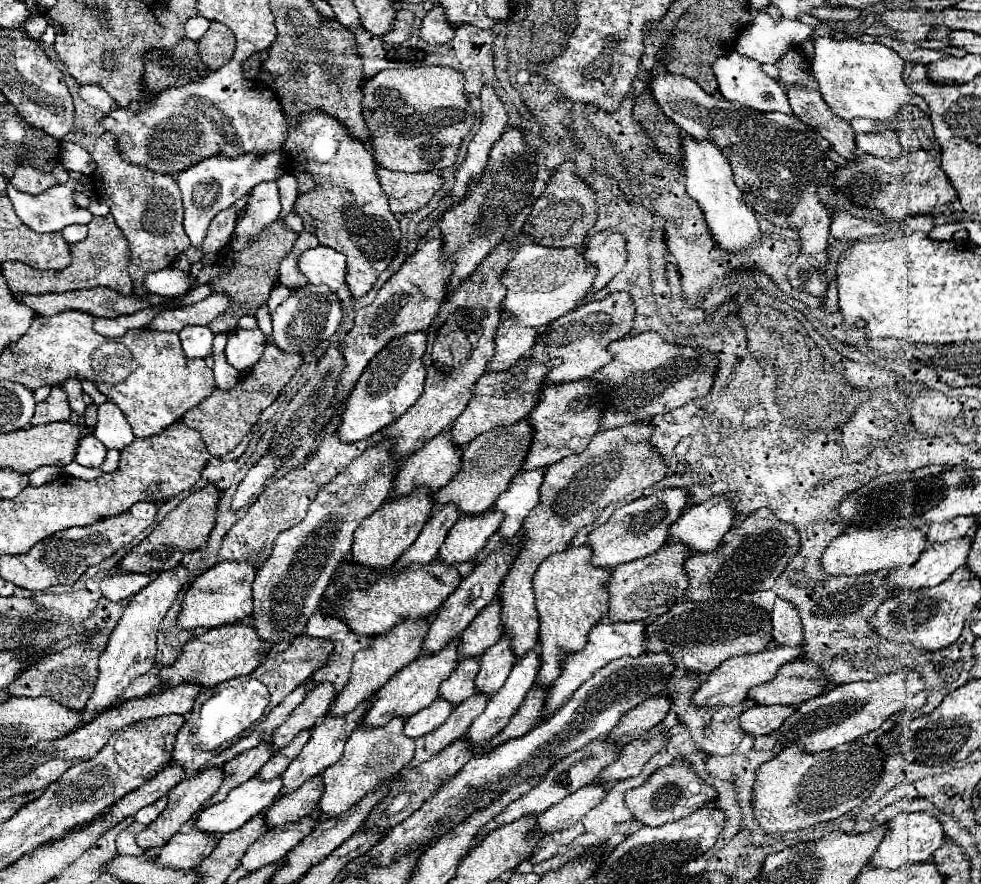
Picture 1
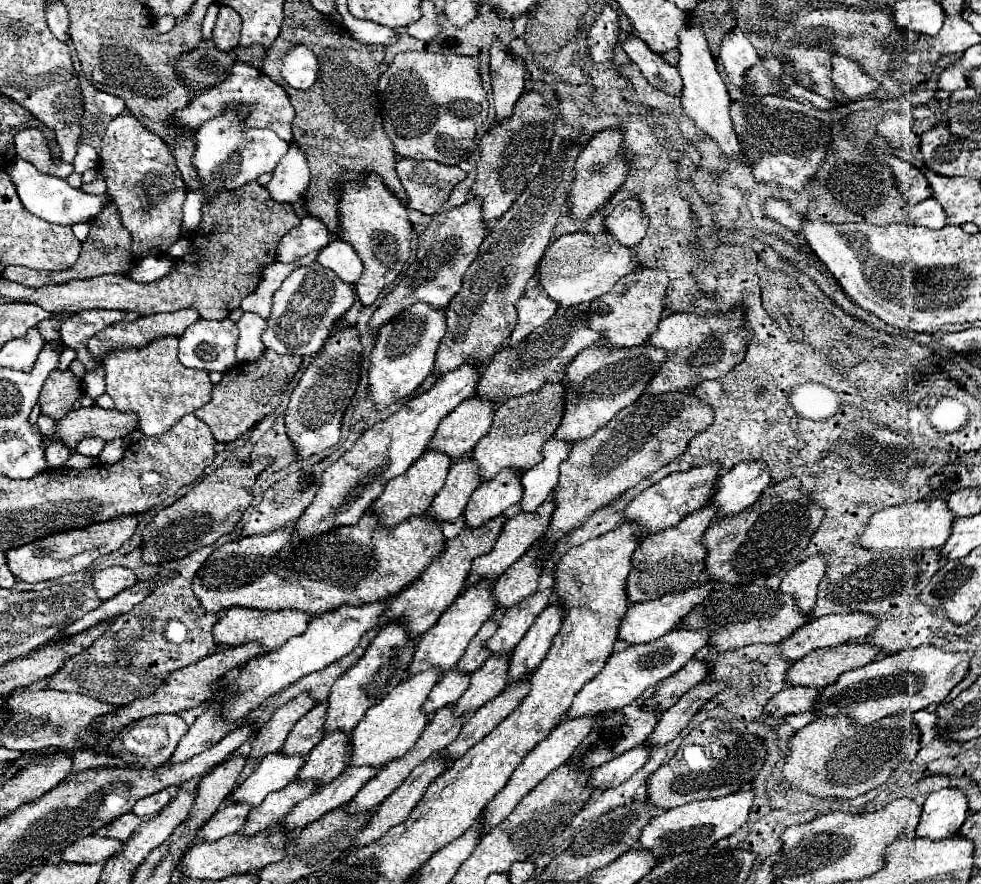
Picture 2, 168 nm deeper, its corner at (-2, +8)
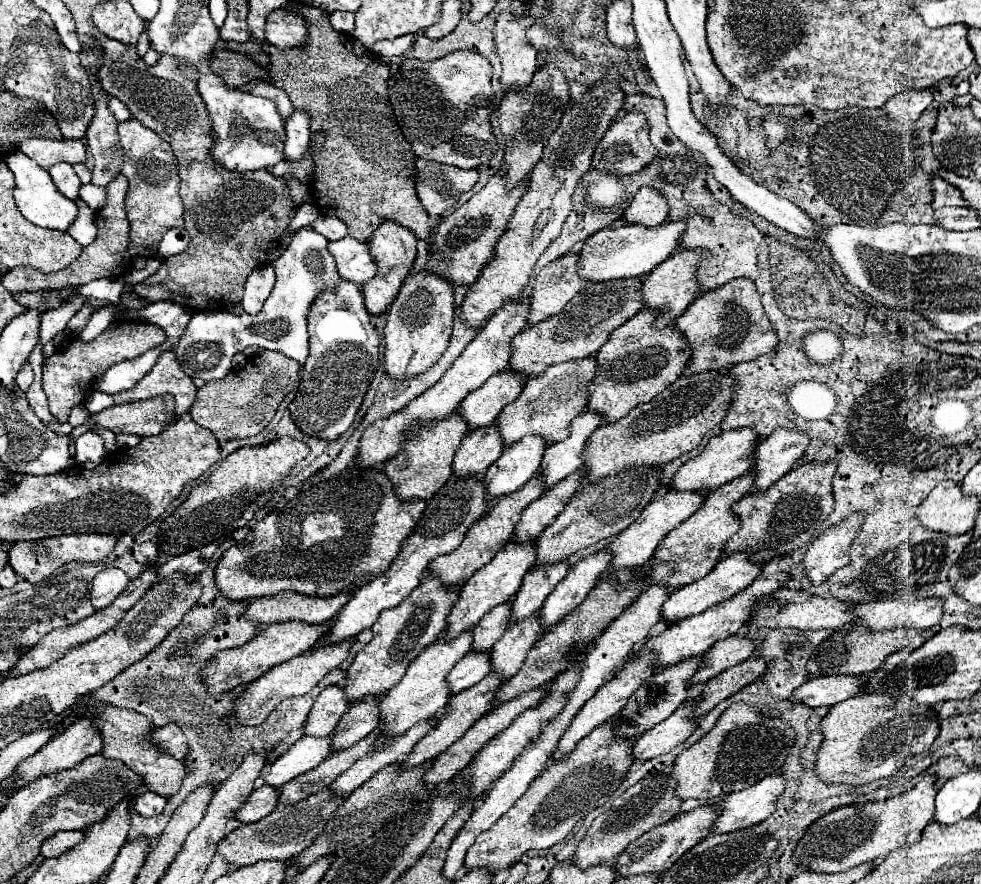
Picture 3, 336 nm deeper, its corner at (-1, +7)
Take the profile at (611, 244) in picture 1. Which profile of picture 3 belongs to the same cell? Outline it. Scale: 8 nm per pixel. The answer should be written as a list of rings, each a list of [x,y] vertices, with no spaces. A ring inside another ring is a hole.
[[[643,186],[623,212],[623,220],[627,224],[639,224],[647,228],[663,224],[665,218],[667,218],[667,200],[649,186]]]

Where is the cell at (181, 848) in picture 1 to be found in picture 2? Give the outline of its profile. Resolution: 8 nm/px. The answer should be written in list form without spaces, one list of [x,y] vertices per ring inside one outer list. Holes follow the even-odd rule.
[[[228,803],[228,807],[220,807],[208,821],[206,825],[198,831],[198,837],[202,841],[218,841],[224,835],[240,831],[244,819],[248,819],[252,807],[246,803]]]

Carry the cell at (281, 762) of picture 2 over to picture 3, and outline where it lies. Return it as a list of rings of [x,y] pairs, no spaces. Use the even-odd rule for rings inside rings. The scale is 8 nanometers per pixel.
[[[303,736],[269,764],[269,772],[263,776],[263,780],[271,788],[281,788],[295,776],[313,770],[329,754],[331,754],[331,738]]]

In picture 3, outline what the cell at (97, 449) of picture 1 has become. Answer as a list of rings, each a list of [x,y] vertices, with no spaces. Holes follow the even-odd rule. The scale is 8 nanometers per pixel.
[[[85,432],[81,434],[77,440],[75,440],[75,446],[77,446],[77,454],[75,454],[75,460],[81,464],[81,466],[97,466],[103,462],[105,458],[105,446],[103,446],[103,440],[99,434],[95,432]]]

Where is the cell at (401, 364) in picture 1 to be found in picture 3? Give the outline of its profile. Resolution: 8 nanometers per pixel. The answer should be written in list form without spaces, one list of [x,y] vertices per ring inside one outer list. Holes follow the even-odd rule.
[[[429,272],[415,274],[411,278],[411,282],[403,284],[401,292],[397,294],[395,302],[391,304],[391,308],[387,312],[387,324],[383,330],[385,332],[383,360],[385,360],[387,376],[395,382],[405,382],[405,380],[411,380],[411,378],[427,372],[445,352],[449,338],[451,338],[451,328],[453,328],[453,288],[445,280],[439,280],[439,278],[431,276]]]

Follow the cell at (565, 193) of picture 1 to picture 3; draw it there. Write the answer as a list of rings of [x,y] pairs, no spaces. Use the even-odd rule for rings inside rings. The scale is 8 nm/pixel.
[[[635,112],[635,114],[619,114],[617,120],[609,126],[601,142],[597,144],[593,152],[593,162],[591,166],[607,166],[609,172],[613,174],[633,174],[639,172],[643,166],[647,166],[655,158],[657,150],[649,142],[647,136],[647,122],[645,116]]]

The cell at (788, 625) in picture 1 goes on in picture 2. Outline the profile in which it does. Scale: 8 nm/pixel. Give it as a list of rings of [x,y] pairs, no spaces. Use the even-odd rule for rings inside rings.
[[[824,553],[812,555],[786,573],[786,577],[780,583],[780,591],[792,593],[798,607],[804,613],[810,613],[814,609],[818,583],[824,577],[826,569],[828,569],[828,561],[824,559]]]

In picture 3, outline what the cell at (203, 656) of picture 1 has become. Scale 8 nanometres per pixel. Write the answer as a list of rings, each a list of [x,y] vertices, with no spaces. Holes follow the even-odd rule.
[[[281,592],[279,596],[265,596],[251,600],[245,608],[245,618],[257,622],[259,626],[279,624],[279,622],[307,622],[323,624],[331,620],[335,612],[351,598],[349,596],[331,596],[331,600],[315,600],[313,596],[299,596],[297,592]]]

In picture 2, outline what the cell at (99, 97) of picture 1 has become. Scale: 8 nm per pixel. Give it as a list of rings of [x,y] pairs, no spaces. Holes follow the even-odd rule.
[[[96,93],[96,105],[110,117],[118,117],[126,111],[126,105],[120,97],[108,95],[108,93]]]

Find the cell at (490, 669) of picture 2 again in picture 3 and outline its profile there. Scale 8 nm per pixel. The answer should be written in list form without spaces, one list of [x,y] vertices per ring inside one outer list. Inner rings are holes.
[[[531,616],[531,620],[523,620],[523,624],[515,624],[505,630],[501,640],[491,650],[491,672],[497,674],[501,682],[507,682],[521,670],[527,652],[539,638],[539,632],[541,628],[537,616]]]

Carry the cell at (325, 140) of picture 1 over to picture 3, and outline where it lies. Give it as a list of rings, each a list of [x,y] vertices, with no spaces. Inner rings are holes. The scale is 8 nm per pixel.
[[[383,220],[379,224],[377,230],[373,230],[373,234],[367,240],[369,252],[377,264],[377,276],[375,282],[367,282],[363,284],[363,298],[365,298],[365,306],[371,314],[381,314],[389,308],[389,304],[395,300],[399,288],[405,282],[405,276],[409,274],[415,254],[417,254],[417,238],[413,236],[413,232],[401,224],[395,224],[393,220]]]

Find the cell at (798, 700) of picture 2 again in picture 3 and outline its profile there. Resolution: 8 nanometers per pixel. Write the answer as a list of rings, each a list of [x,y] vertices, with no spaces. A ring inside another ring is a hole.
[[[819,676],[809,678],[803,686],[795,688],[787,700],[797,700],[809,708],[831,708],[851,696],[857,696],[863,680],[855,676]]]

